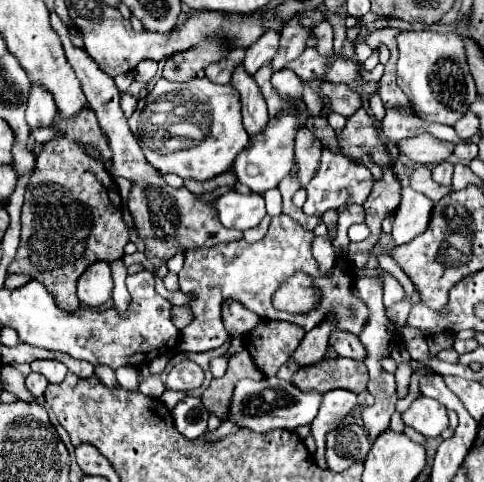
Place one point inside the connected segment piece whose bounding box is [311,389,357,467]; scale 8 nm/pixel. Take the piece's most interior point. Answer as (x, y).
(336, 405)

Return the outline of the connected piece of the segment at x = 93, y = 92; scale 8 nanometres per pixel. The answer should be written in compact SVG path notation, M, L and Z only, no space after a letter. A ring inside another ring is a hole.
M53 11L51 13L51 27L55 29L55 33L59 35L63 49L65 49L65 57L69 61L69 65L75 69L77 79L81 81L81 89L89 101L89 107L97 113L99 125L103 129L103 133L109 137L109 147L113 151L113 165L109 169L109 173L113 177L127 177L133 181L133 189L131 189L131 197L129 197L129 211L133 215L135 227L139 231L139 237L143 239L145 247L149 249L149 253L153 257L159 259L169 259L177 253L177 249L193 249L193 247L211 247L217 243L229 243L229 241L239 241L243 239L243 233L237 229L227 229L217 221L215 211L211 209L211 203L203 203L199 201L191 191L187 191L185 187L181 189L173 189L169 187L163 177L159 175L159 171L155 171L141 147L137 145L127 119L119 107L119 91L115 87L113 77L109 77L107 73L103 73L99 69L99 65L95 65L95 61L83 51L71 45L69 41L69 29L63 25L63 21L59 19L59 15Z

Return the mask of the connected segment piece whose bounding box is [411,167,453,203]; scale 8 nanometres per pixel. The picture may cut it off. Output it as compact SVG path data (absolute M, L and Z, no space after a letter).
M419 167L417 171L413 171L413 175L411 175L411 187L415 189L415 191L421 191L421 193L425 193L431 201L439 201L439 199L443 199L445 195L449 195L449 191L453 189L453 187L443 187L443 185L437 185L433 179L431 179L431 171L427 169L427 167Z

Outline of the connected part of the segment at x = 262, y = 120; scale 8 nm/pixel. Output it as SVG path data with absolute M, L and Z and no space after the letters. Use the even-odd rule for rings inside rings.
M239 65L233 73L231 85L235 87L235 91L241 97L241 111L243 111L243 125L245 131L249 135L257 135L259 131L263 131L263 127L267 127L267 105L265 99L255 83L255 79L245 73L245 69Z

